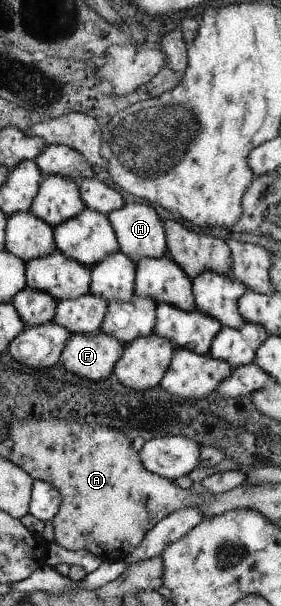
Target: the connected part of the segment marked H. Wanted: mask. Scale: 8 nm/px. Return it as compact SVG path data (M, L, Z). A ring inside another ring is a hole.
M144 203L124 204L107 217L117 240L119 251L126 254L136 265L142 258L164 258L168 256L167 239L163 221L152 205Z

